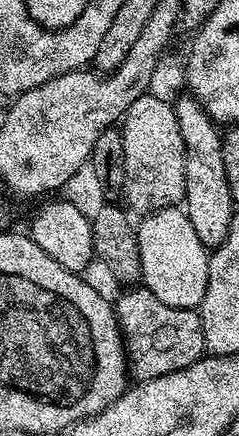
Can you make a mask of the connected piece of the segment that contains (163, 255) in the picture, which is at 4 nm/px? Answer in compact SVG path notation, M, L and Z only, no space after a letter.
M170 206L147 214L141 221L136 228L145 288L169 306L193 310L199 308L207 290L209 252L207 246L200 243L185 210Z

